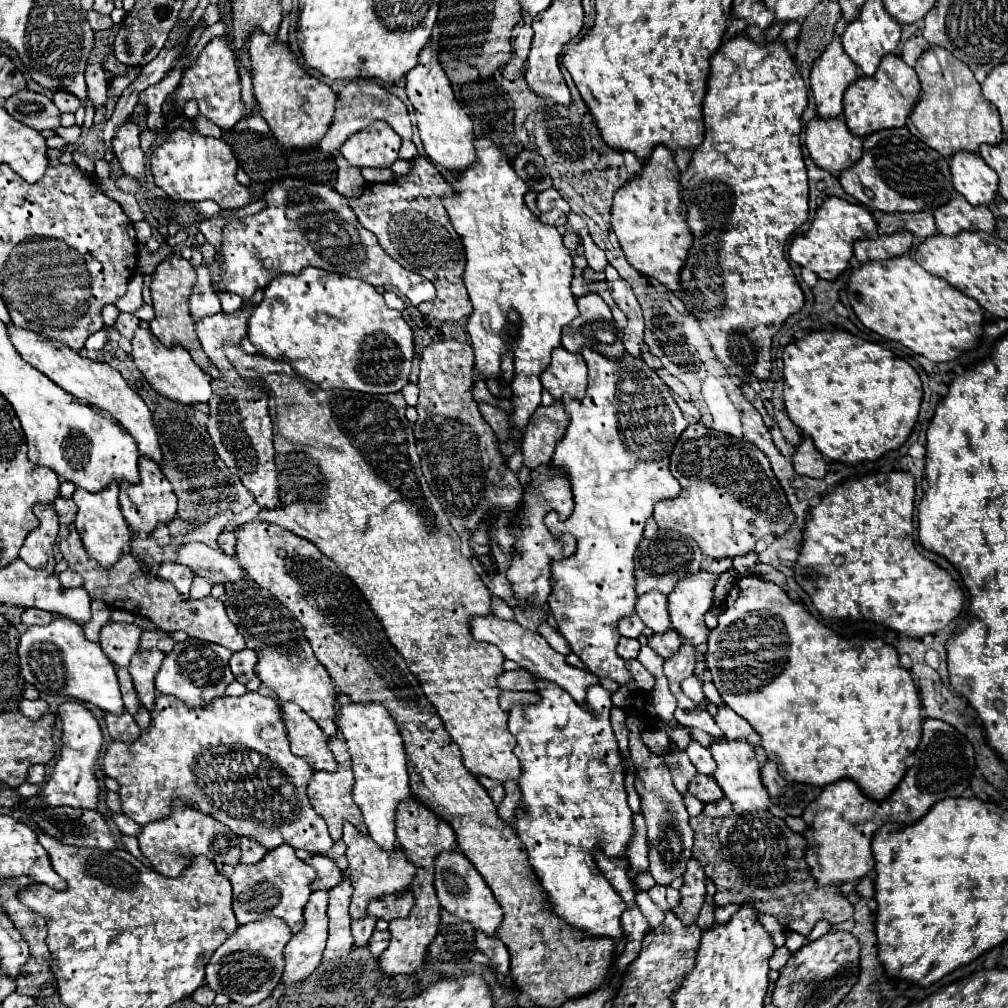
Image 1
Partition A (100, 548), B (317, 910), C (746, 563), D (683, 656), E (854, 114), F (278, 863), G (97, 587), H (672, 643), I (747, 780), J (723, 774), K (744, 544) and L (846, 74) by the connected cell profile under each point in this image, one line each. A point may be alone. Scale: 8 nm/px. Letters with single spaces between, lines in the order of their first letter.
A
B
C
D
E
F
G
H
I J
K
L

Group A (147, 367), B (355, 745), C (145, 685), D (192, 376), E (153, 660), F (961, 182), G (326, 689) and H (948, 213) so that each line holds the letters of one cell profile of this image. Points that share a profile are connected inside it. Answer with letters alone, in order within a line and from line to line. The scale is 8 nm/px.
A D
B
C E
F
G
H

